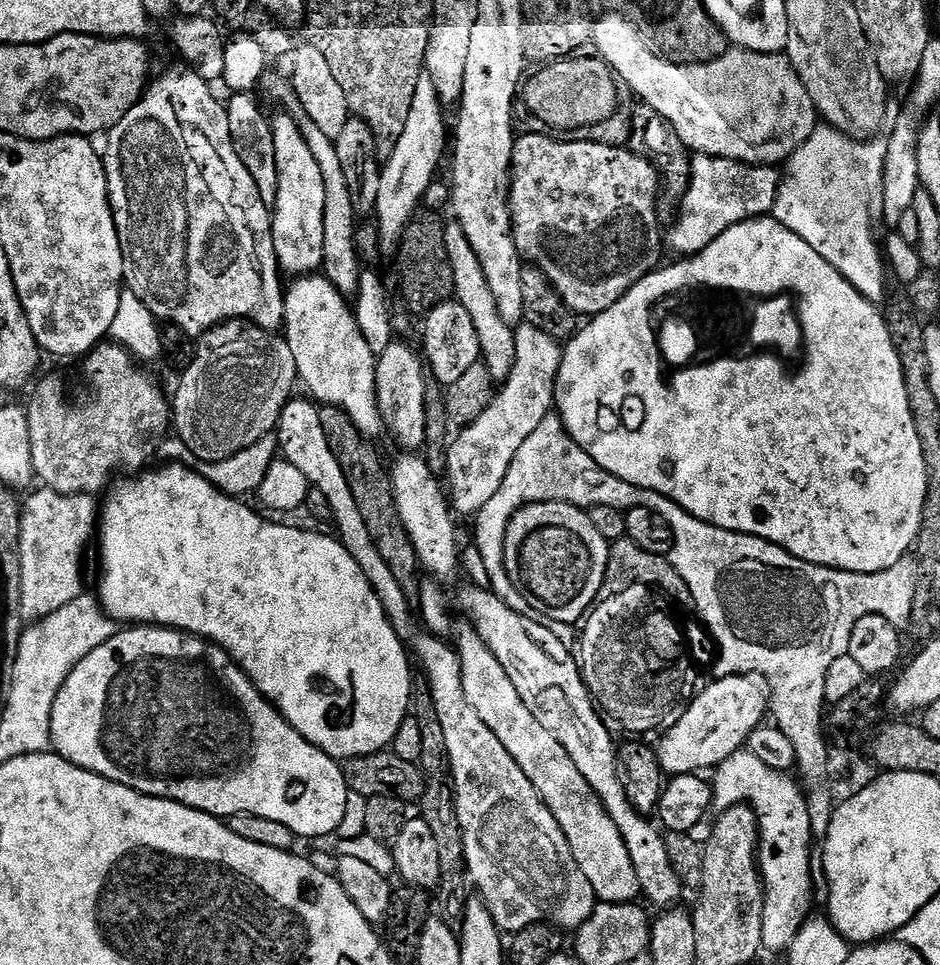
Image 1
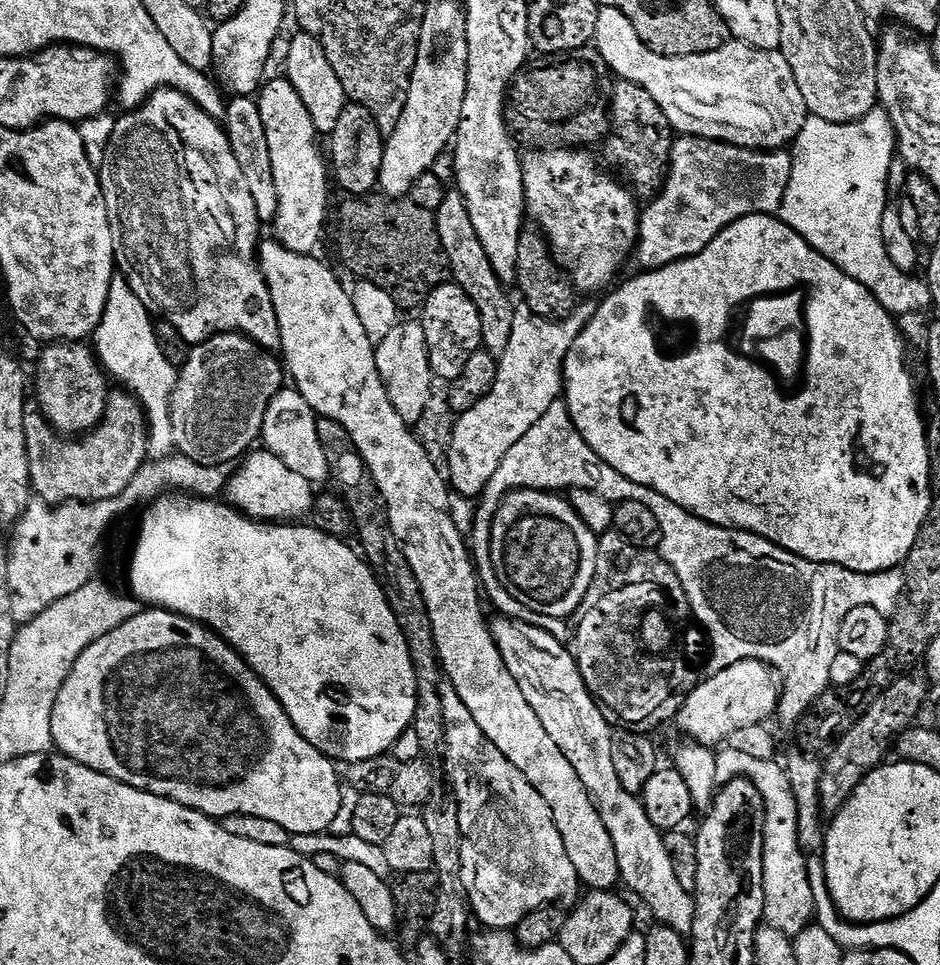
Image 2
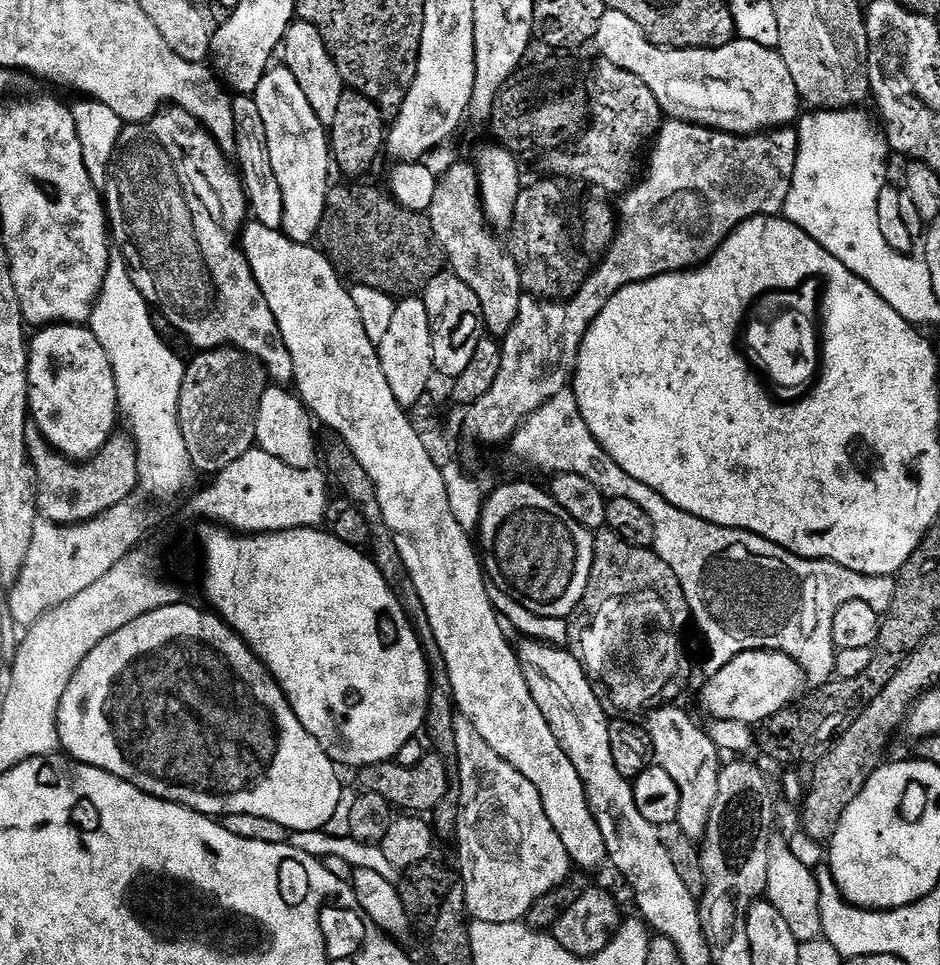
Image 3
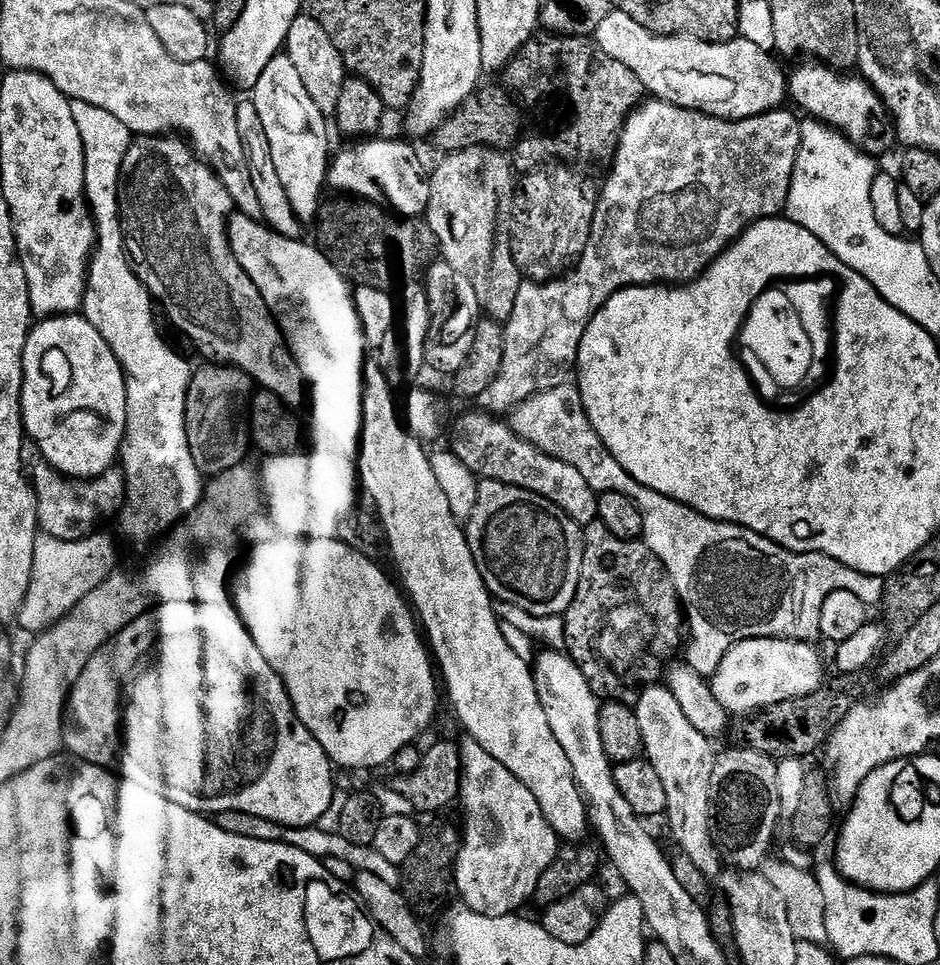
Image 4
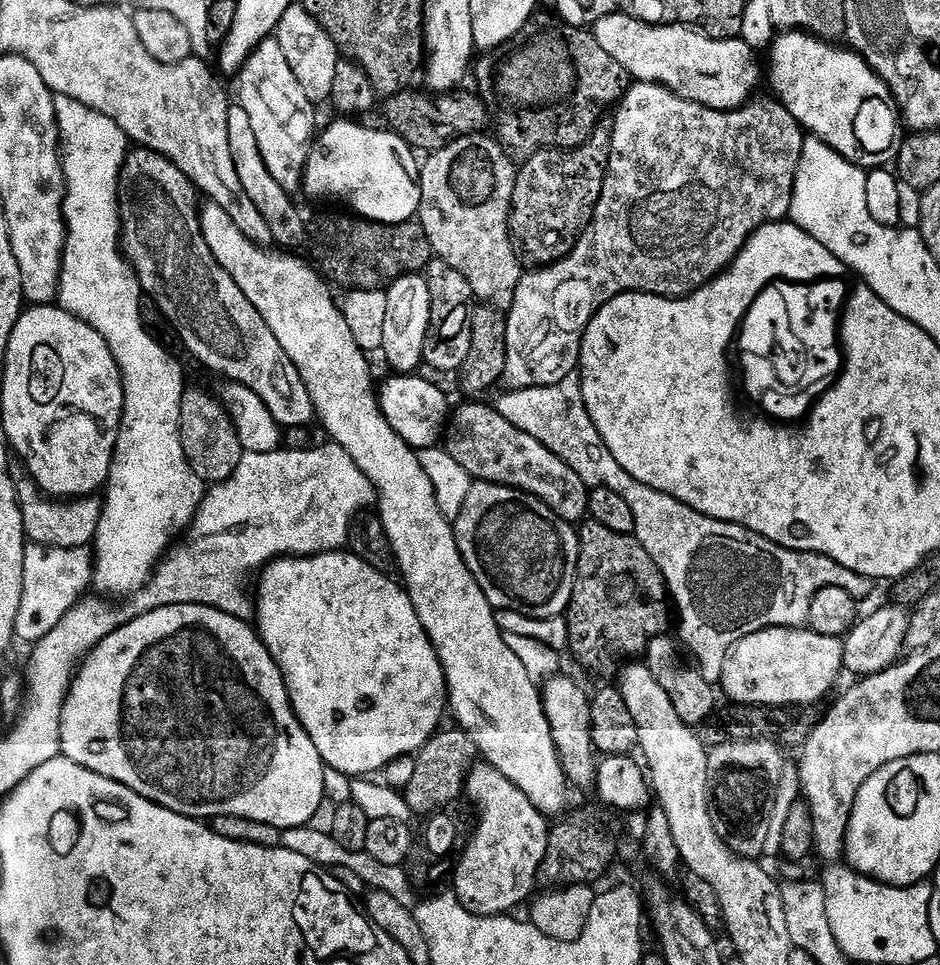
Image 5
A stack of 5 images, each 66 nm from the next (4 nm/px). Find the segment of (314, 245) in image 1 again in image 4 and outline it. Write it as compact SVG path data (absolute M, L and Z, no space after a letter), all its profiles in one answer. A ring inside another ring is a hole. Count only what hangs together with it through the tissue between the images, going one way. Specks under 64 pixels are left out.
M277 54L269 61L255 88L251 90L250 97L251 107L256 108L260 119L259 131L268 143L268 156L276 171L275 183L284 191L284 196L298 219L315 221L330 166L330 151L324 145L325 113L306 94L306 88L298 78L298 70L294 70L287 54Z

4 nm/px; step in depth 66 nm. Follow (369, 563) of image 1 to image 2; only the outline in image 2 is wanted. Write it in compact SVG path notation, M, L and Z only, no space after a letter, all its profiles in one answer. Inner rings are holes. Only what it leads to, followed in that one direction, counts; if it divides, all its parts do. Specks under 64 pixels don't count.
M284 386L269 402L269 408L265 414L262 444L270 454L286 462L286 466L290 466L294 474L302 474L302 478L306 478L314 486L324 486L320 484L326 483L328 475L334 472L328 452L322 446L322 438L318 438L316 412L295 387Z

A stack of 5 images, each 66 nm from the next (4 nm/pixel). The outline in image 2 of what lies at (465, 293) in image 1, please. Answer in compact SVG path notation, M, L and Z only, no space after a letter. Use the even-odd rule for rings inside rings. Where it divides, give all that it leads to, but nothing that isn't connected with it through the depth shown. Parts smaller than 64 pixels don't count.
M459 190L449 191L445 195L442 206L436 211L436 225L444 252L448 256L451 279L472 299L474 306L478 306L478 314L482 318L483 351L499 358L510 346L510 330L514 330L516 308L514 303L512 304L511 298L508 297L507 290L504 289L507 288L505 281L498 278L494 266L490 264L490 258L486 254L486 246L482 246L482 242L478 240L478 234L474 232L474 222L470 222L470 210L466 208L466 202Z

